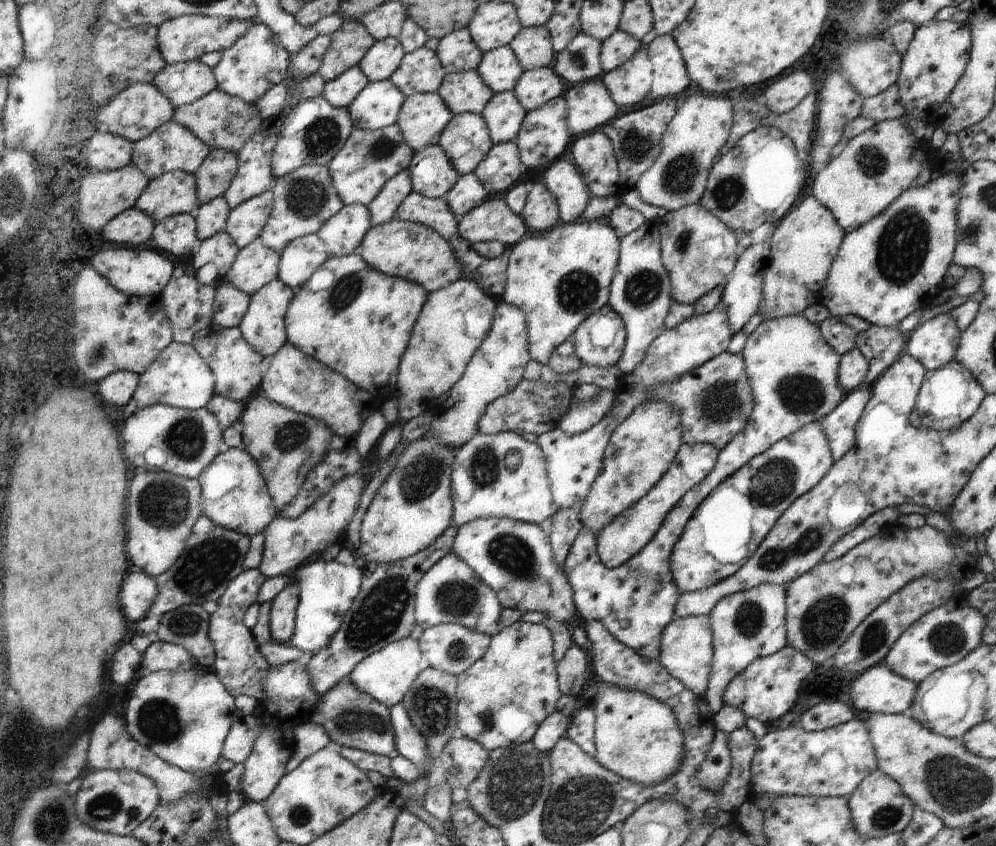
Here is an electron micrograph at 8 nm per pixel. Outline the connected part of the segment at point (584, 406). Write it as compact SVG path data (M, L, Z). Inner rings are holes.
M601 390L591 401L571 405L561 421L556 424L567 435L575 435L592 428L602 417L608 414L613 406L615 392Z

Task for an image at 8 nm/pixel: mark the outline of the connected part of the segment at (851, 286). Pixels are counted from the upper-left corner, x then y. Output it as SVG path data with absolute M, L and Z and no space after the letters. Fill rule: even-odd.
M952 167L951 170L938 177L936 179L930 179L925 185L908 187L902 194L899 194L894 202L891 202L882 213L877 214L872 217L868 222L861 224L855 229L847 231L844 235L843 241L841 242L838 254L833 260L830 267L830 272L828 273L828 278L825 280L823 289L819 292L817 296L817 302L820 302L835 317L845 314L854 314L854 316L860 316L864 318L866 322L872 325L878 325L879 327L895 327L899 322L902 322L908 314L916 312L916 310L925 309L933 303L934 298L940 294L943 290L942 284L945 277L948 276L948 272L953 268L953 254L956 246L956 209L957 202L959 199L959 188L961 185L960 177L965 171L965 167Z

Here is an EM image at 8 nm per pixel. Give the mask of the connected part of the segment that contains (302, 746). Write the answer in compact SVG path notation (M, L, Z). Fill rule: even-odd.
M311 721L299 724L294 729L294 738L293 753L286 763L288 773L300 766L300 763L304 762L309 756L333 744L324 727Z

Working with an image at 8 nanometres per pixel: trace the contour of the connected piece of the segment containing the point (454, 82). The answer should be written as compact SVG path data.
M476 69L447 73L437 93L455 115L481 114L494 94Z

